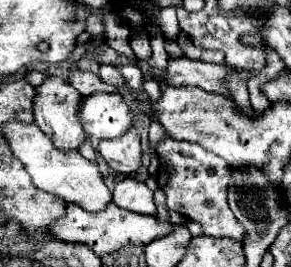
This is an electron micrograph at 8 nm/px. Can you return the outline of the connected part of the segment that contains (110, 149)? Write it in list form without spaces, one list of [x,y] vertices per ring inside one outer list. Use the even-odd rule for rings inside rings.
[[[136,128],[122,134],[122,138],[102,140],[98,146],[100,154],[108,162],[108,166],[122,174],[132,174],[140,168],[142,148],[140,148],[140,134]]]

